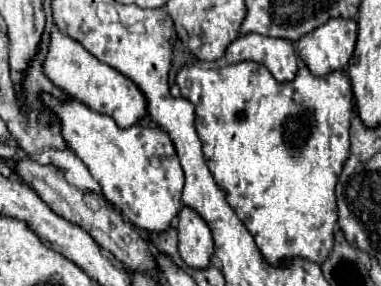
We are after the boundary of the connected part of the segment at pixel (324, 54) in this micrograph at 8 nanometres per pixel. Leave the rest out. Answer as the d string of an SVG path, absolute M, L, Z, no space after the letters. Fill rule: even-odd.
M332 18L296 42L298 56L312 74L344 70L352 58L358 26L350 18Z

